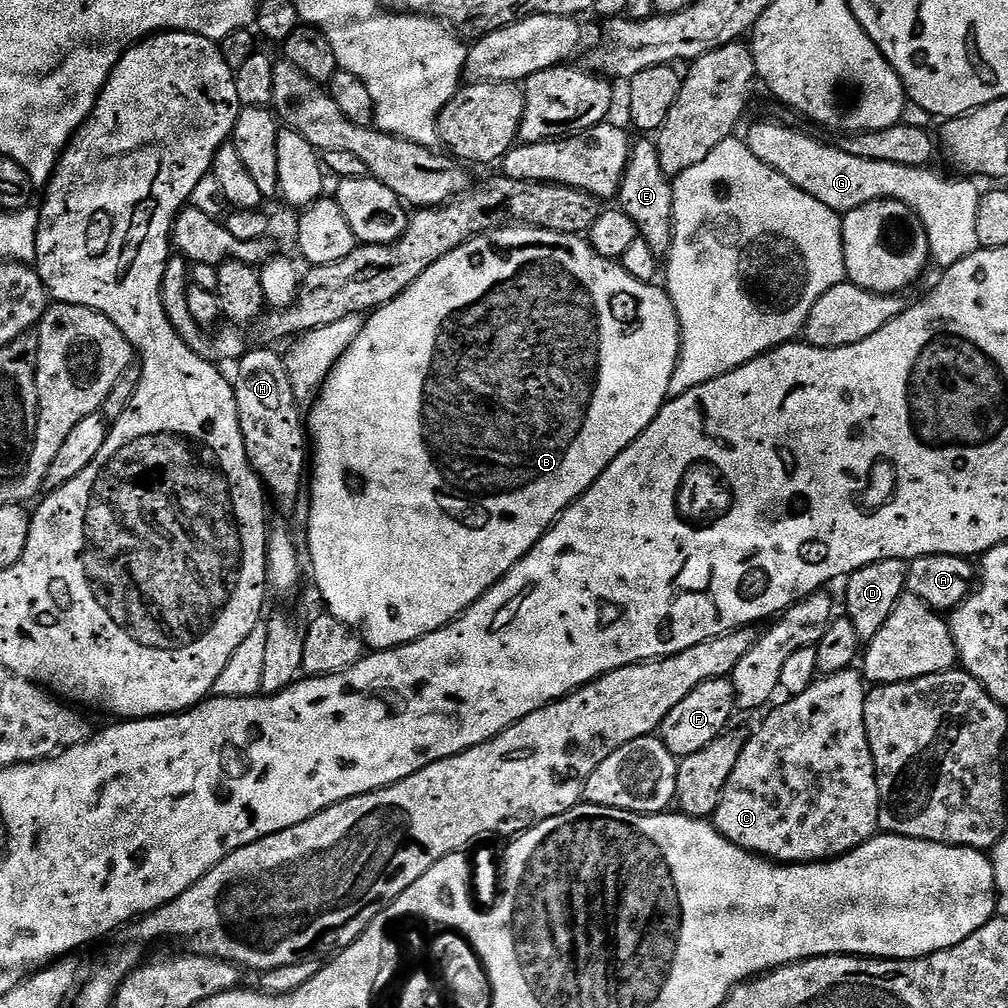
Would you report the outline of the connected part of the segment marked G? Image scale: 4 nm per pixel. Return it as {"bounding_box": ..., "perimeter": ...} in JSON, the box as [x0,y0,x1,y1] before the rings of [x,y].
{"bounding_box":[746,120,981,269],"perimeter":[[[760,120],[748,128],[746,143],[750,154],[758,158],[758,162],[766,162],[786,182],[794,182],[798,190],[810,194],[810,198],[818,198],[822,206],[830,206],[830,210],[838,213],[849,212],[863,204],[875,200],[897,200],[905,204],[912,213],[924,224],[928,235],[928,250],[933,261],[940,263],[941,269],[954,266],[962,262],[970,254],[974,254],[980,247],[978,242],[978,206],[980,205],[981,189],[976,189],[968,180],[947,180],[936,172],[931,172],[931,167],[911,168],[898,162],[870,162],[870,158],[854,158],[854,154],[845,152],[843,147],[831,148],[796,128],[787,128],[784,124],[771,124],[768,120]]]}

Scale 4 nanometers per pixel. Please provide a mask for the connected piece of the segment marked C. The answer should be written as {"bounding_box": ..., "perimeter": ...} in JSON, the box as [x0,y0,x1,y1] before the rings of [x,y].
{"bounding_box":[714,667,880,864],"perimeter":[[[855,667],[842,670],[838,674],[821,675],[812,681],[810,687],[802,694],[785,699],[781,708],[773,707],[764,725],[753,736],[749,735],[744,741],[744,749],[738,758],[738,766],[734,766],[734,774],[726,782],[722,790],[722,802],[718,802],[718,810],[714,817],[716,829],[730,842],[734,842],[747,852],[755,852],[765,860],[774,860],[777,864],[814,864],[825,860],[835,860],[837,856],[845,856],[858,846],[862,846],[873,836],[877,835],[880,826],[880,795],[876,781],[876,767],[870,750],[870,742],[866,734],[866,681]]]}

